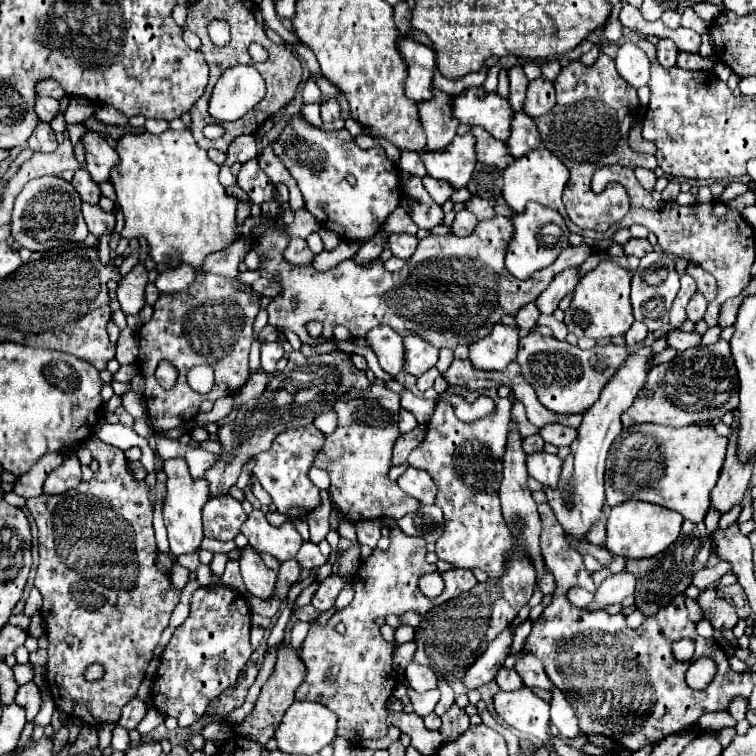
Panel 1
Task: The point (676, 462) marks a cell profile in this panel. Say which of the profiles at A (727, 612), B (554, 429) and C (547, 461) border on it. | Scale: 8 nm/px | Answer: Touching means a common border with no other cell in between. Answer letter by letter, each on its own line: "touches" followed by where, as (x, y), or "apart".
A: apart
B: apart
C: apart

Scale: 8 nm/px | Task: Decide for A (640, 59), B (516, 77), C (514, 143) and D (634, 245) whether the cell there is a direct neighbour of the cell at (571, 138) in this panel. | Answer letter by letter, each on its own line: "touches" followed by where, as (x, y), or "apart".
A: touches (622, 76)
B: apart
C: touches (539, 132)
D: apart

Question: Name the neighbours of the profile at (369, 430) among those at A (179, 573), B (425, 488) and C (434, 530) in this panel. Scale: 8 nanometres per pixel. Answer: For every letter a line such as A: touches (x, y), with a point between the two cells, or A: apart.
A: apart
B: touches (407, 493)
C: touches (409, 512)

